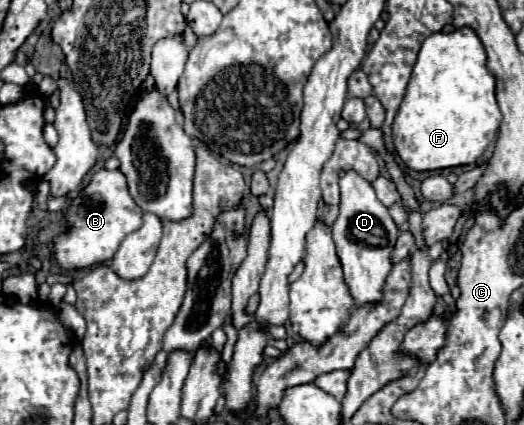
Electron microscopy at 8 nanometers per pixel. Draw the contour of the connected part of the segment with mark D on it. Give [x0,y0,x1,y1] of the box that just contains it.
[331,172,399,308]

